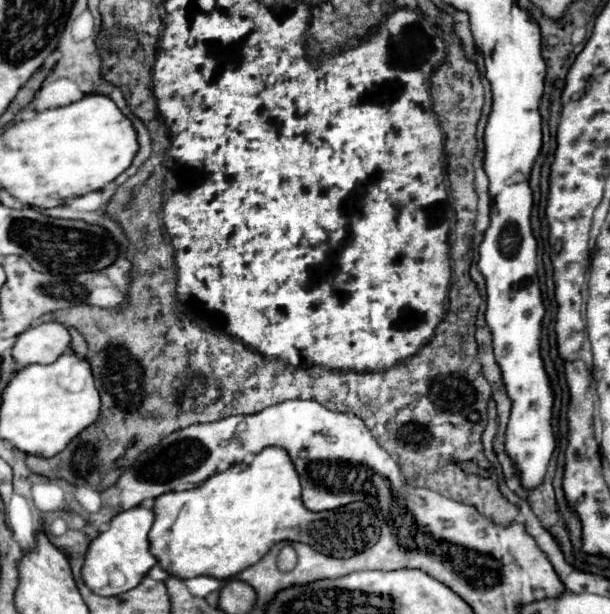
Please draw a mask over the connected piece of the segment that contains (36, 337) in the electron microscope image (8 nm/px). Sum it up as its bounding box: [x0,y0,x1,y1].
[12,322,72,364]

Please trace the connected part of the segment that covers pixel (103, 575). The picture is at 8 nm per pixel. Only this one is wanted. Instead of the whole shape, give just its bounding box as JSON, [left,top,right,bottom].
[82,506,156,596]

